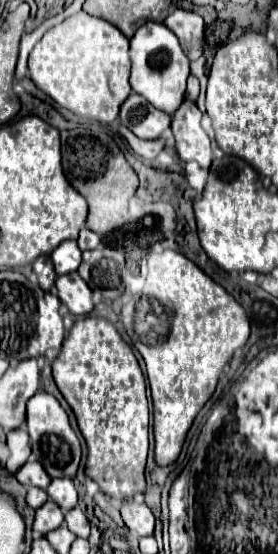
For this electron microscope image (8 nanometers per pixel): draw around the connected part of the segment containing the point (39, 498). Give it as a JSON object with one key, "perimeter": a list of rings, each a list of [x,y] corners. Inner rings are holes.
{"perimeter":[[[29,488],[29,492],[27,492],[27,504],[31,506],[31,508],[39,508],[45,500],[47,500],[47,492],[45,490],[41,490],[41,488]]]}

